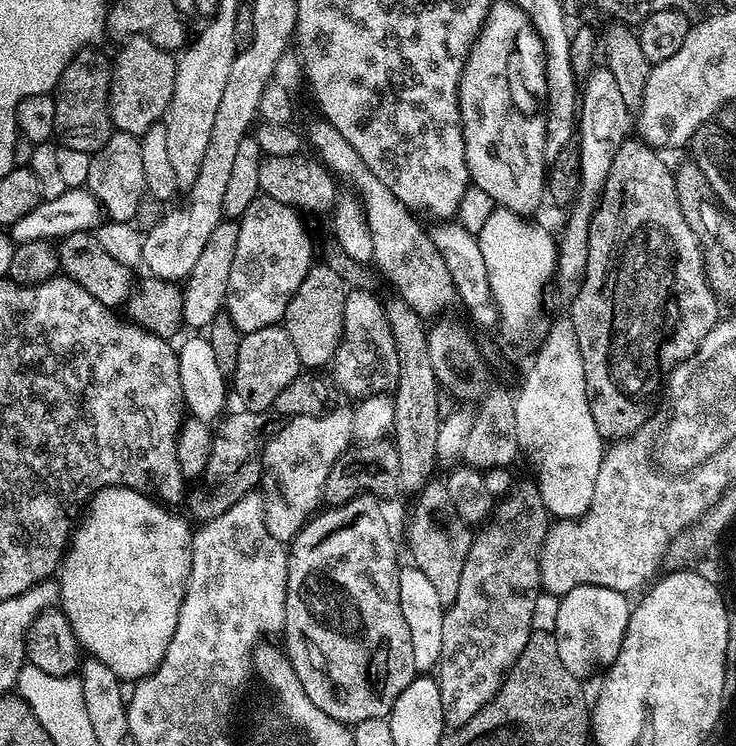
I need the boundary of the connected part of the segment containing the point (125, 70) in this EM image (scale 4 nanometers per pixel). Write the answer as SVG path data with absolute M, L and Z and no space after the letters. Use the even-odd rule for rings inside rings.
M129 36L120 53L112 60L112 81L108 91L108 109L113 129L117 132L143 136L150 126L161 123L174 91L177 57L154 46L144 36Z

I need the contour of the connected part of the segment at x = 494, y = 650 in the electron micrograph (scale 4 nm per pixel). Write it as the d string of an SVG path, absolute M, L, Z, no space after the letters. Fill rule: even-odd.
M527 478L495 505L490 521L473 539L466 566L462 566L458 598L445 607L442 618L438 681L444 723L449 729L470 722L494 699L534 630L534 602L542 594L540 548L549 527L550 515L536 481Z

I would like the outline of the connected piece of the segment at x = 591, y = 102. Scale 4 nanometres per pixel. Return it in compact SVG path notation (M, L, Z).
M597 66L586 78L580 88L580 105L578 108L578 152L576 163L580 184L575 199L569 207L569 216L557 237L556 271L554 282L558 284L566 300L577 296L587 275L589 262L590 222L600 205L601 194L605 188L606 177L618 150L624 145L632 130L632 112L623 101L619 87L615 84L614 74L603 66Z

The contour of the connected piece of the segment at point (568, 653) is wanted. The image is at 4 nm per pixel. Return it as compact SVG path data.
M589 584L575 587L561 597L553 636L558 642L559 658L570 674L586 680L596 670L601 671L612 664L629 624L632 604L628 600L623 592Z

